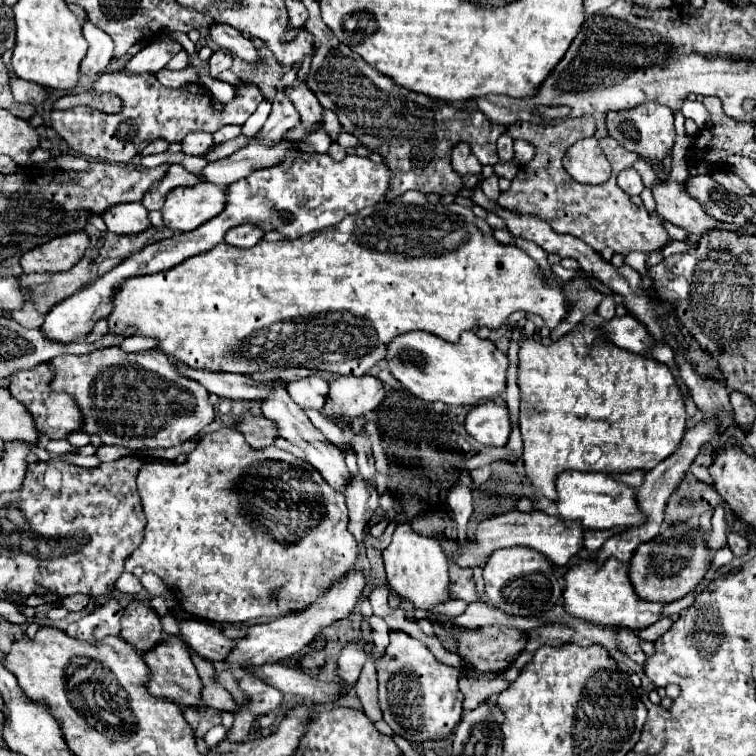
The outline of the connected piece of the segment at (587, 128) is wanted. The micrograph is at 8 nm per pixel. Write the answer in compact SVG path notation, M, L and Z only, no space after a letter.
M591 115L583 117L569 117L557 125L535 125L517 121L507 127L507 133L513 139L525 139L535 145L535 157L523 165L517 173L517 177L511 183L521 183L521 193L513 191L501 192L498 199L500 206L511 211L517 211L522 215L535 215L551 225L555 233L569 233L581 241L585 241L595 251L601 251L603 247L609 247L613 253L629 255L633 251L659 251L663 249L671 237L667 235L663 221L657 215L651 215L645 207L637 207L629 201L629 195L617 187L617 175L625 167L631 167L633 161L637 161L637 155L629 155L629 151L623 151L623 147L611 139L599 139L599 145L609 159L613 173L609 181L603 185L583 185L577 183L561 165L561 159L565 157L567 149L585 137L593 137L595 133L595 119Z

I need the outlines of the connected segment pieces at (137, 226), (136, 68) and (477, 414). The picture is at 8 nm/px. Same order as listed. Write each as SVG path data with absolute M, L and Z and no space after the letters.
M121 203L121 207L113 207L109 215L103 215L105 225L115 235L137 235L151 227L145 207L141 203Z
M169 37L157 39L153 43L149 43L147 47L143 47L135 57L131 57L129 63L125 65L125 71L129 71L129 73L157 73L181 49L183 49L181 43L175 39L169 39Z
M489 401L473 407L465 417L465 431L481 445L505 447L511 435L507 405L497 405Z

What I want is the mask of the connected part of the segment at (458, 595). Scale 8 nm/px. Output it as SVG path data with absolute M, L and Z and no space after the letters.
M453 561L449 563L449 597L451 599L463 599L465 603L479 601L479 595L475 591L475 581L473 581L473 569L463 569L457 567Z

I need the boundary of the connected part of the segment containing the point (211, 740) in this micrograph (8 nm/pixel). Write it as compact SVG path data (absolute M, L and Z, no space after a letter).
M219 725L219 727L213 727L213 729L205 735L205 743L207 743L207 747L209 747L209 749L217 747L223 739L225 739L225 729L223 729L221 725Z

